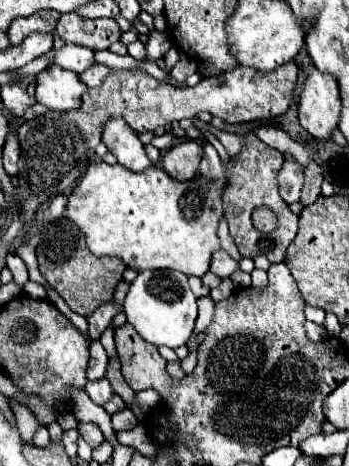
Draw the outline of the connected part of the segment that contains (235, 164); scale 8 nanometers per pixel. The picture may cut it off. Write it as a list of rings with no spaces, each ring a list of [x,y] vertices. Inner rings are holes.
[[[252,132],[242,134],[242,150],[236,158],[230,160],[228,166],[228,182],[224,188],[224,216],[230,226],[230,236],[236,242],[238,250],[246,258],[256,258],[264,254],[270,262],[282,262],[288,244],[294,240],[296,230],[298,230],[298,220],[296,214],[288,208],[288,204],[280,198],[276,190],[276,174],[284,162],[284,156],[272,148],[268,148],[264,142],[260,142]],[[266,206],[278,216],[278,230],[270,234],[262,234],[252,226],[250,214],[254,208]]]

